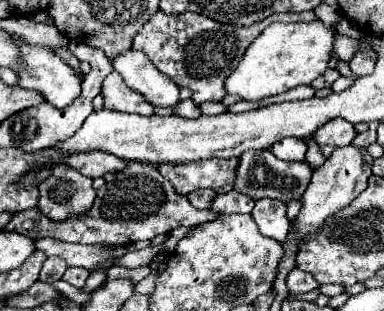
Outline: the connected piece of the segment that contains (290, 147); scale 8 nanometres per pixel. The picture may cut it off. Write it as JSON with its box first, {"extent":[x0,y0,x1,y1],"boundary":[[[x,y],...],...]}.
{"extent":[271,138,307,162],"boundary":[[[285,138],[285,140],[279,140],[277,144],[273,144],[271,152],[279,160],[303,162],[305,160],[305,152],[307,152],[307,144],[303,140],[297,140],[297,138]]]}

